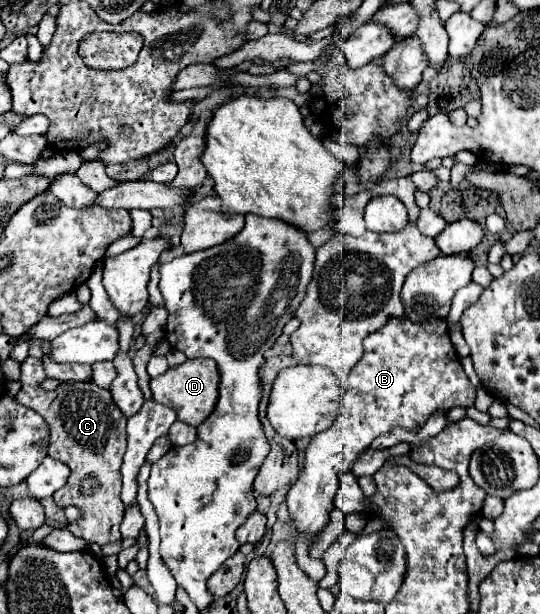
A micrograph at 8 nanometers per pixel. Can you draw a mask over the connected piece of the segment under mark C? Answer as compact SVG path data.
M28 356L22 362L22 390L16 400L22 406L38 412L50 426L50 448L48 456L70 466L72 474L68 482L54 494L58 506L76 506L80 518L68 524L68 530L88 542L100 546L118 542L120 524L124 518L124 502L120 500L120 464L126 452L126 416L114 404L110 390L104 390L88 382L66 382L54 392L40 386L46 378L40 358Z

